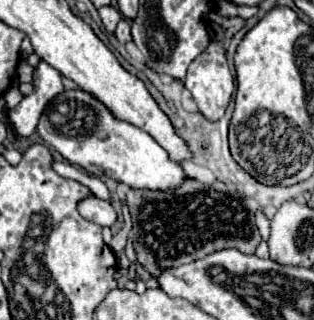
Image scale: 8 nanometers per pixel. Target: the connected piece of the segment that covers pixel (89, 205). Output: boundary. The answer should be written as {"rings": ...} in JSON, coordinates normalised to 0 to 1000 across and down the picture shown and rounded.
{"rings":[[[296,609],[252,634],[252,666],[271,684],[283,684],[322,709],[354,709],[373,691],[373,666],[366,666],[360,641],[347,628],[322,628]]]}

